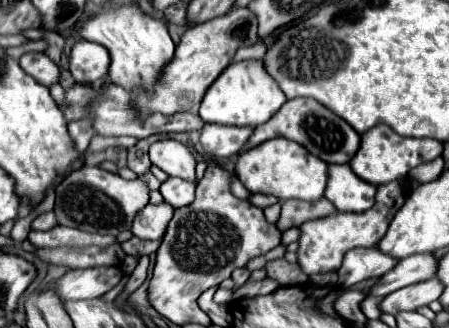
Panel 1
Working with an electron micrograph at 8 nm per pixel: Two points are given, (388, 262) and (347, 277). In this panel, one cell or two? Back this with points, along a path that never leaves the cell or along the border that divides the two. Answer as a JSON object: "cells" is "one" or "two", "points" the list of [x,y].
{"cells":"one","points":[[370,267],[364,273]]}

